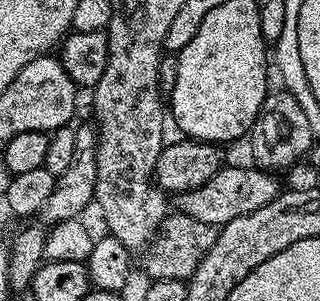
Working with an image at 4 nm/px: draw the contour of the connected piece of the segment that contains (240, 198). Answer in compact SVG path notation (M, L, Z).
M229 164L220 169L210 183L202 183L194 191L175 194L174 205L177 210L194 219L198 223L222 226L230 223L230 219L238 219L238 215L250 215L250 211L258 211L258 207L266 207L282 191L282 185L275 181L271 172L259 167L243 169L240 165Z

